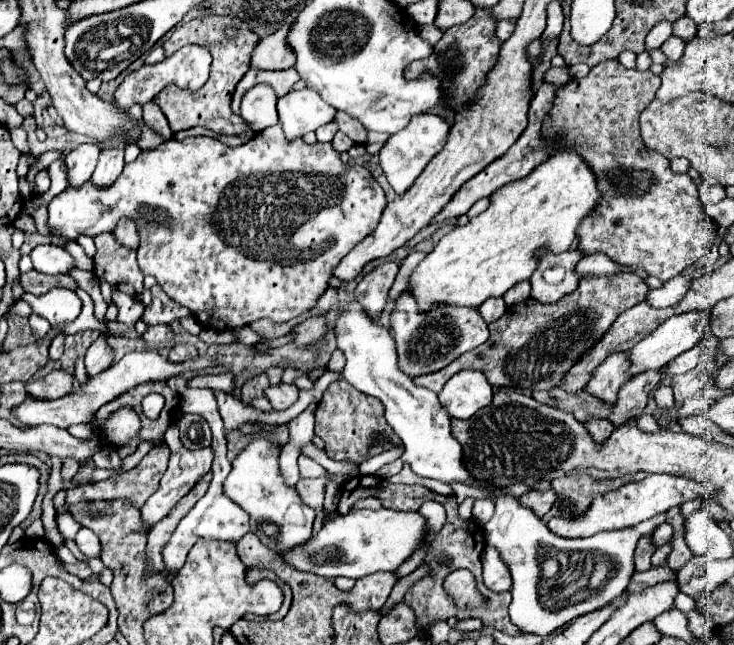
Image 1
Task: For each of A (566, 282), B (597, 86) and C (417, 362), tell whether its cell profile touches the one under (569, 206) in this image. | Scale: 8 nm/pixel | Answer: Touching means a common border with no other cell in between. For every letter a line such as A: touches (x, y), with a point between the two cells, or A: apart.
A: touches (547, 251)
B: touches (595, 177)
C: touches (436, 304)

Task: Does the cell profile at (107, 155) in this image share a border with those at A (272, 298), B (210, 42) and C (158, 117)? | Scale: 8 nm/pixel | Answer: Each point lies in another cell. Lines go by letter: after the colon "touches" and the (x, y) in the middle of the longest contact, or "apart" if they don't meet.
A: touches (110, 183)
B: apart
C: apart

